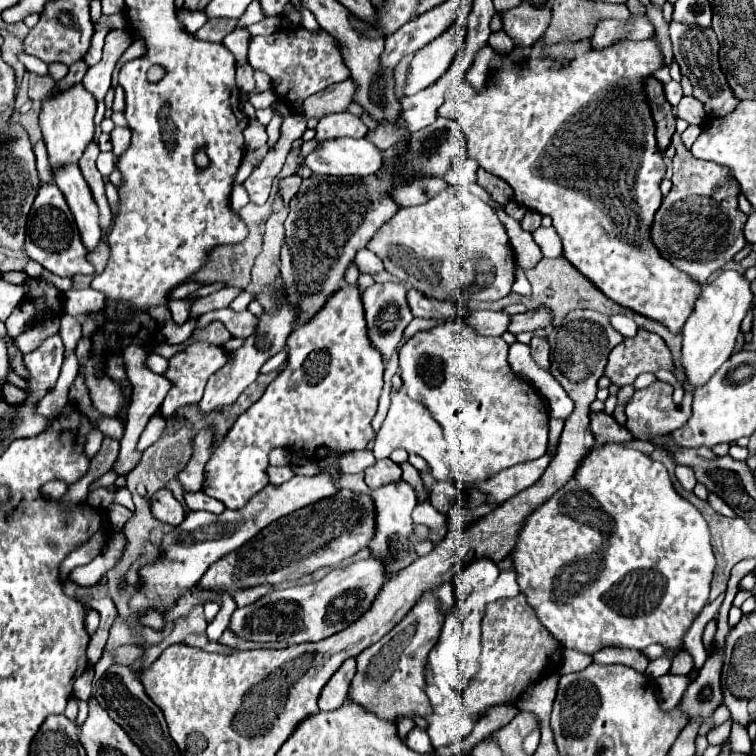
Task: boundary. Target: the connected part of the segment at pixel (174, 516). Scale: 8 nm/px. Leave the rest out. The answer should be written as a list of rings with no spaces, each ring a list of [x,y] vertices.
[[[168,488],[158,490],[158,492],[154,494],[154,498],[152,498],[152,514],[154,514],[158,520],[162,520],[162,522],[166,522],[166,524],[170,524],[170,526],[178,526],[178,524],[182,524],[184,518],[186,518],[184,506],[172,496],[172,492],[170,492]]]

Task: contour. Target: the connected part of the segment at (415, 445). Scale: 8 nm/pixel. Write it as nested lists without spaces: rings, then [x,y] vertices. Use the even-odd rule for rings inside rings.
[[[392,390],[392,404],[390,404],[388,416],[384,418],[380,430],[378,430],[376,438],[374,438],[372,452],[374,452],[376,460],[388,458],[390,452],[398,450],[398,448],[406,450],[408,454],[418,454],[418,456],[422,456],[428,462],[434,480],[446,480],[448,482],[450,480],[450,468],[444,462],[442,454],[436,450],[438,434],[442,434],[442,428],[440,428],[440,424],[436,420],[430,418],[430,412],[426,410],[426,406],[422,406],[416,400],[408,398],[404,394],[404,390]]]

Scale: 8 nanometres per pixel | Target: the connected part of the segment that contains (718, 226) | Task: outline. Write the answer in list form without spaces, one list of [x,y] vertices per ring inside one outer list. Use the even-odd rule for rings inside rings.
[[[684,144],[676,146],[676,156],[672,158],[672,162],[672,190],[656,212],[652,238],[666,260],[670,260],[676,268],[684,270],[686,274],[692,274],[698,282],[706,282],[710,274],[720,270],[746,246],[742,230],[748,218],[738,208],[740,186],[736,184],[730,170],[726,170],[726,166],[694,158]]]

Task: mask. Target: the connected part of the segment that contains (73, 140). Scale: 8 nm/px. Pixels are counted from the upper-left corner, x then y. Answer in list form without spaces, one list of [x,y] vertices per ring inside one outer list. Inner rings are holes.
[[[76,84],[70,90],[56,94],[48,102],[44,102],[40,110],[40,128],[44,134],[46,148],[48,148],[52,174],[56,174],[56,170],[60,170],[62,166],[76,164],[82,158],[86,146],[94,138],[94,120],[92,120],[94,112],[96,112],[96,100],[90,92],[86,92],[82,84]]]

